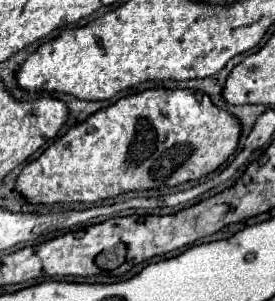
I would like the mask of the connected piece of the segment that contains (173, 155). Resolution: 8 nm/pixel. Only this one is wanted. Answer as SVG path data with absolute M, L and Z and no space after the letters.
M149 88L137 94L123 96L115 104L91 114L85 122L73 126L65 136L55 140L37 160L27 164L19 178L19 192L35 204L55 202L97 202L103 198L115 198L129 190L147 188L173 188L177 184L199 180L205 174L217 170L239 146L241 122L235 114L213 104L205 92L189 88Z

